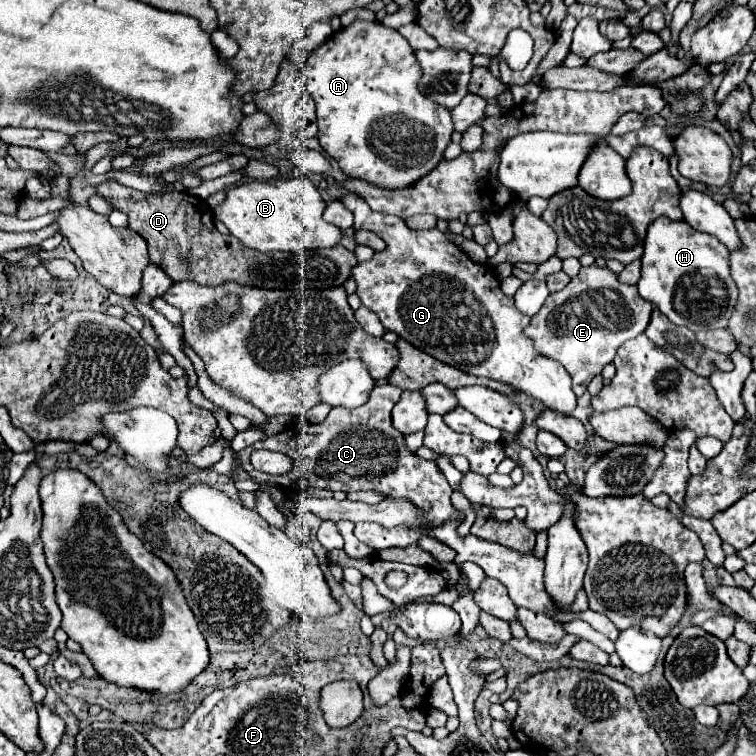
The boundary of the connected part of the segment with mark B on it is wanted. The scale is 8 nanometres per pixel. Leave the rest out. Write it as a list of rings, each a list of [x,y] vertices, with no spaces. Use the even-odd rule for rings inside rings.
[[[307,177],[249,181],[227,189],[227,199],[215,209],[217,219],[243,245],[261,253],[299,253],[311,249],[331,249],[341,241],[341,229],[323,221],[325,201]]]

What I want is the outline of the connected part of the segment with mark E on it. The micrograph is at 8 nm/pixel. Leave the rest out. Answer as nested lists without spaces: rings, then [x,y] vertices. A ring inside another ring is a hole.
[[[589,265],[589,267],[581,267],[581,271],[571,279],[571,283],[563,291],[551,293],[547,297],[539,313],[535,313],[531,317],[531,323],[525,327],[525,335],[535,341],[539,353],[559,361],[567,369],[567,373],[573,379],[573,391],[577,397],[581,397],[587,385],[591,383],[591,379],[599,375],[607,363],[613,361],[619,345],[623,345],[629,339],[635,339],[645,331],[651,319],[651,311],[653,305],[639,297],[635,285],[621,285],[617,273],[609,271],[607,267]]]

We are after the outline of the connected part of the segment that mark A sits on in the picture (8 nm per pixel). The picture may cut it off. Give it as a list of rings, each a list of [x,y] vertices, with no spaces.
[[[355,21],[313,51],[303,69],[303,77],[307,81],[307,93],[317,105],[317,139],[323,151],[339,163],[347,177],[369,181],[381,189],[403,189],[411,187],[411,183],[417,183],[439,165],[455,131],[453,117],[449,109],[437,105],[419,91],[421,75],[423,71],[409,43],[395,29],[379,21]]]

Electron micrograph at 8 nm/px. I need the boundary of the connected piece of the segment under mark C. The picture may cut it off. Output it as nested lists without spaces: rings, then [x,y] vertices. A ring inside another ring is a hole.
[[[381,385],[371,391],[369,401],[363,407],[357,409],[345,409],[345,407],[333,407],[331,413],[323,423],[317,425],[307,425],[303,431],[303,437],[299,435],[299,447],[293,443],[285,443],[285,439],[279,437],[267,437],[261,439],[243,451],[237,453],[239,465],[257,481],[271,481],[281,487],[307,483],[311,487],[321,487],[321,489],[331,489],[331,491],[379,491],[385,497],[393,499],[407,499],[415,507],[419,507],[425,515],[425,523],[421,527],[393,527],[387,529],[379,523],[357,523],[354,527],[354,534],[357,539],[373,547],[375,551],[379,549],[389,549],[389,547],[407,547],[411,543],[417,543],[425,531],[431,527],[439,527],[443,523],[463,519],[461,511],[453,507],[451,503],[451,493],[453,489],[449,487],[445,475],[433,461],[423,461],[415,453],[411,453],[405,445],[405,437],[401,431],[395,431],[391,423],[391,409],[399,401],[401,389],[393,385]],[[255,449],[271,449],[271,451],[281,451],[289,453],[293,457],[295,467],[285,473],[285,475],[267,475],[261,471],[255,471],[249,463],[249,455]]]

